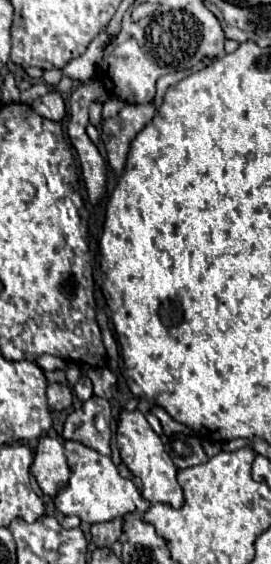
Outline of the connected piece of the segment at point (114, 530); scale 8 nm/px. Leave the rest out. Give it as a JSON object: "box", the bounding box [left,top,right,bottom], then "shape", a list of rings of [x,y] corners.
{"box":[92,519,122,547],"shape":[[[122,519],[92,525],[92,541],[96,547],[112,547],[122,535]]]}

